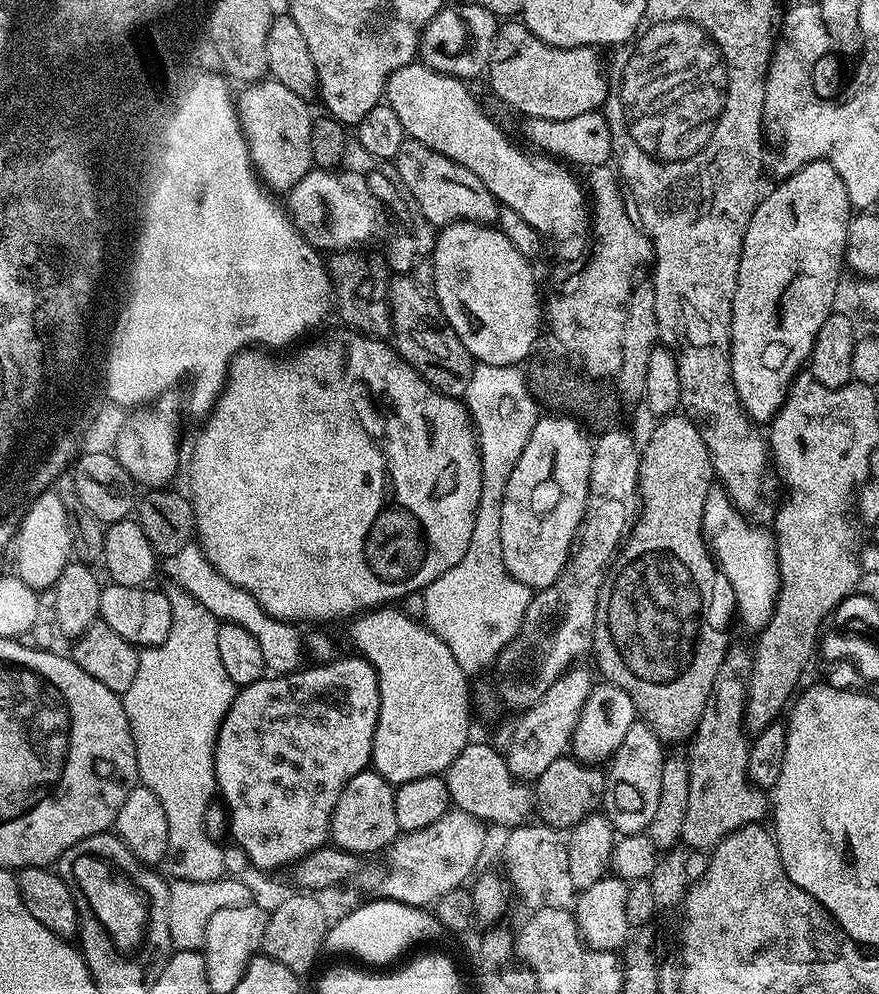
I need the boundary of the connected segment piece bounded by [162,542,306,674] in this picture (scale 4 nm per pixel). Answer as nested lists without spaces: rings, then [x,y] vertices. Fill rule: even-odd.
[[[199,543],[187,544],[182,546],[182,550],[178,550],[178,554],[163,557],[162,572],[173,580],[171,583],[175,587],[190,594],[190,598],[202,602],[202,606],[216,621],[242,626],[242,630],[247,630],[262,649],[264,666],[269,673],[283,674],[300,671],[306,660],[306,649],[301,633],[296,633],[297,625],[276,620],[270,614],[266,614],[266,610],[262,610],[262,606],[258,606],[258,602],[249,592],[234,586],[234,582],[222,578],[222,574],[218,574],[214,570],[214,566],[210,566],[210,562],[204,557]]]

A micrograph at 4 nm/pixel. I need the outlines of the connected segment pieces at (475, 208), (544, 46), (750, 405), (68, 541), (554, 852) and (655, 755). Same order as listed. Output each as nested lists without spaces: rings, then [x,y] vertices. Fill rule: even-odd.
[[[405,139],[394,163],[398,174],[402,174],[406,190],[410,190],[416,209],[433,226],[455,224],[457,220],[471,220],[473,224],[489,226],[497,223],[501,205],[494,194],[490,194],[490,190],[478,182],[478,174],[470,174],[466,166],[458,166],[450,158],[430,150],[430,146],[422,146],[422,142],[410,139]]]
[[[508,20],[505,21],[497,31],[497,49],[499,51],[503,50],[508,54],[502,54],[502,52],[495,53],[493,55],[492,61],[486,72],[487,80],[490,80],[490,86],[493,92],[510,107],[518,110],[520,113],[524,114],[526,118],[535,120],[546,120],[546,121],[565,121],[568,118],[576,118],[579,114],[584,114],[592,111],[597,111],[601,109],[604,104],[605,98],[608,96],[608,79],[607,73],[604,72],[604,68],[595,52],[597,52],[593,47],[552,47],[548,43],[542,42],[532,31],[525,27],[523,21],[520,20]]]
[[[828,160],[810,162],[798,169],[797,172],[792,173],[791,176],[783,177],[779,183],[780,185],[769,196],[767,193],[756,205],[754,214],[750,218],[750,226],[746,226],[742,254],[738,262],[738,286],[734,290],[734,302],[732,303],[732,381],[746,414],[760,426],[767,425],[772,421],[780,407],[784,405],[784,399],[788,396],[788,387],[809,363],[814,338],[818,338],[818,330],[822,330],[822,322],[826,322],[828,315],[837,307],[836,291],[840,288],[840,271],[845,271],[846,268],[844,251],[846,250],[848,222],[854,215],[853,206],[848,201],[844,180],[838,174],[838,170],[834,170],[834,166],[830,166]]]
[[[56,490],[43,492],[27,509],[14,537],[14,552],[15,548],[15,575],[31,588],[51,589],[74,556],[74,529],[70,523],[70,512],[64,509],[64,500]]]
[[[529,822],[509,829],[505,836],[503,873],[507,883],[529,904],[529,909],[568,908],[576,900],[578,889],[570,882],[568,845],[561,833],[543,822]]]
[[[637,718],[622,739],[622,744],[611,756],[604,778],[603,815],[607,816],[617,833],[625,836],[643,833],[650,826],[658,810],[658,797],[662,795],[662,766],[665,745],[650,730],[650,726]]]

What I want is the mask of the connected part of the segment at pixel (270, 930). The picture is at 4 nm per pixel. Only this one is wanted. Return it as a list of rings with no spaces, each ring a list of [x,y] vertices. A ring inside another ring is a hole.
[[[291,894],[282,906],[267,913],[268,921],[260,940],[263,955],[286,966],[286,970],[293,972],[297,978],[304,978],[315,966],[320,952],[325,951],[330,919],[327,910],[315,899],[319,900],[312,894]]]

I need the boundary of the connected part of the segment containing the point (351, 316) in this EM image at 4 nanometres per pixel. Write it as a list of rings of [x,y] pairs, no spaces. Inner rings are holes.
[[[345,250],[327,257],[326,269],[332,280],[334,300],[351,331],[387,341],[392,336],[392,311],[388,305],[390,272],[383,259],[367,260],[362,253],[360,250]]]

